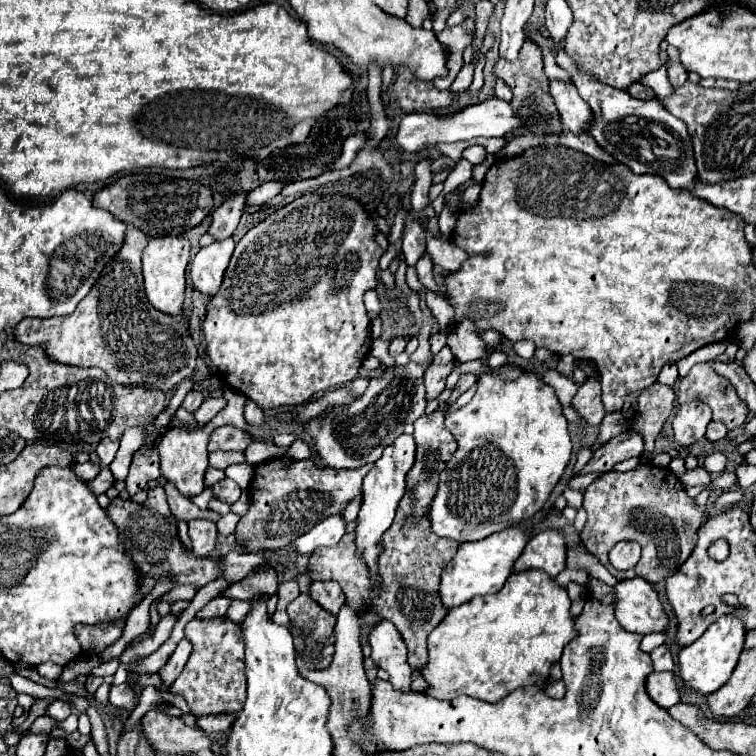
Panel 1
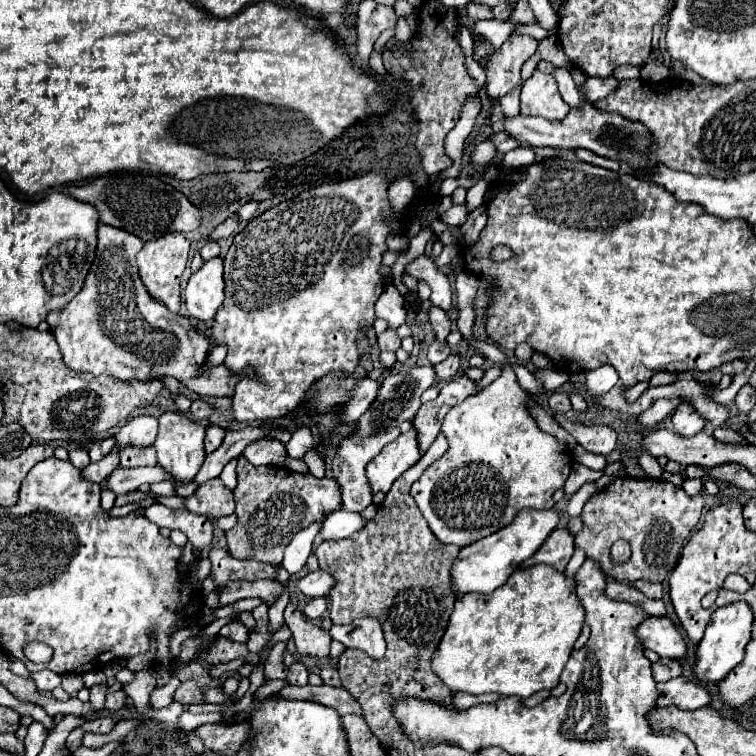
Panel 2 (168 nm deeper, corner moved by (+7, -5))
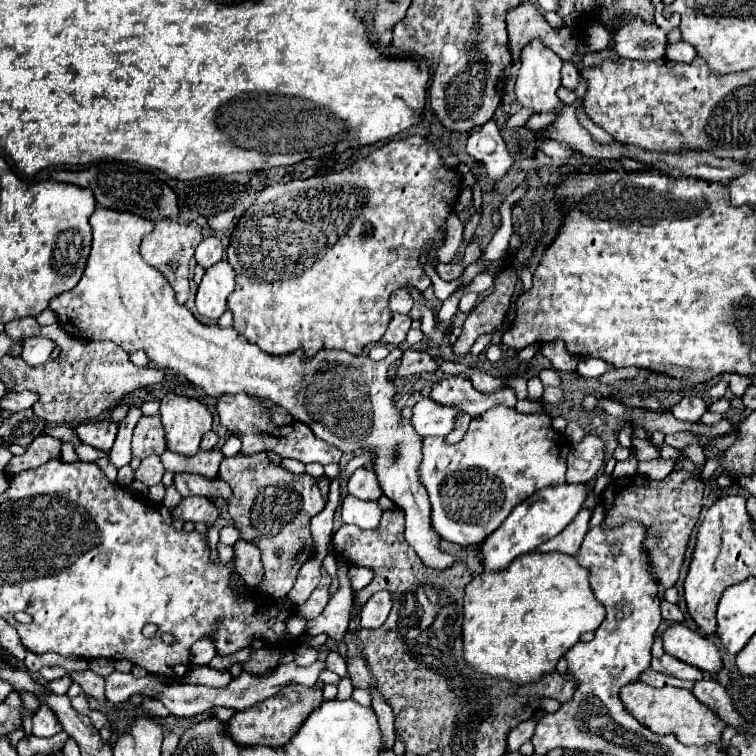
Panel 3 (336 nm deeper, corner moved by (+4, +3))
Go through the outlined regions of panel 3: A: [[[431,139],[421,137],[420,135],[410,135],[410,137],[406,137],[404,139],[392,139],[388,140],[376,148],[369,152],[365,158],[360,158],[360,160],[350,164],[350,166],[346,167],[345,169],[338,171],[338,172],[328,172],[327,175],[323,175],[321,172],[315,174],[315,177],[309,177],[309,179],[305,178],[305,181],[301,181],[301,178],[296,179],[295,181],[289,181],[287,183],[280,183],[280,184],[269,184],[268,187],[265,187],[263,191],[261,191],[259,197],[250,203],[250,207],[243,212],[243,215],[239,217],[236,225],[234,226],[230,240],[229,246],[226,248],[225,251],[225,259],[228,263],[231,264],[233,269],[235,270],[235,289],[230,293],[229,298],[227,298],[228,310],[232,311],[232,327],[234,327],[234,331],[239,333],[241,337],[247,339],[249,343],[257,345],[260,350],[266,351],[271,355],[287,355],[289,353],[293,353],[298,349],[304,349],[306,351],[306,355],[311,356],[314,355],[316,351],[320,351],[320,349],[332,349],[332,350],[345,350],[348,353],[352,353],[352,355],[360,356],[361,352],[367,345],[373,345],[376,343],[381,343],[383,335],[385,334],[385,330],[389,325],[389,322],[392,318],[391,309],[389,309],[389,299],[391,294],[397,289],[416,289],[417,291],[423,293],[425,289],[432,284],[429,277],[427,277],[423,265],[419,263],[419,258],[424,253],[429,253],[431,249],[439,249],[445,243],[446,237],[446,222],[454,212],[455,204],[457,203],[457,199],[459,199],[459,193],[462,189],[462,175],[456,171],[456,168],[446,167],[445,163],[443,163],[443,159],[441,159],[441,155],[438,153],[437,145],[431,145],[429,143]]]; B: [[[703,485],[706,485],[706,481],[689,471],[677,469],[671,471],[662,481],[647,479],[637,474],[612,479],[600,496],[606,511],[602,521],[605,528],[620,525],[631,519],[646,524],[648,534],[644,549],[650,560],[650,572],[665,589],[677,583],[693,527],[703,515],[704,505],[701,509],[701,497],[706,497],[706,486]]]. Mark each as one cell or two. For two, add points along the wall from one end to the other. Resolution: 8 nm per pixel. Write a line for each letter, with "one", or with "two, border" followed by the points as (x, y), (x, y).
A: one
B: one

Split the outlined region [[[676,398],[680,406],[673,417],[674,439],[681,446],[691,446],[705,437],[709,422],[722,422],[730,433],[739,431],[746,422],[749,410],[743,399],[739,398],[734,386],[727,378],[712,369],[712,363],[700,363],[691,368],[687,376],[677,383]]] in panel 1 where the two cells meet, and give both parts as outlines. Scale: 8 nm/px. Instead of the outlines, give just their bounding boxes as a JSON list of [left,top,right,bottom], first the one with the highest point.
[[676,363,749,433],[672,401,712,446]]

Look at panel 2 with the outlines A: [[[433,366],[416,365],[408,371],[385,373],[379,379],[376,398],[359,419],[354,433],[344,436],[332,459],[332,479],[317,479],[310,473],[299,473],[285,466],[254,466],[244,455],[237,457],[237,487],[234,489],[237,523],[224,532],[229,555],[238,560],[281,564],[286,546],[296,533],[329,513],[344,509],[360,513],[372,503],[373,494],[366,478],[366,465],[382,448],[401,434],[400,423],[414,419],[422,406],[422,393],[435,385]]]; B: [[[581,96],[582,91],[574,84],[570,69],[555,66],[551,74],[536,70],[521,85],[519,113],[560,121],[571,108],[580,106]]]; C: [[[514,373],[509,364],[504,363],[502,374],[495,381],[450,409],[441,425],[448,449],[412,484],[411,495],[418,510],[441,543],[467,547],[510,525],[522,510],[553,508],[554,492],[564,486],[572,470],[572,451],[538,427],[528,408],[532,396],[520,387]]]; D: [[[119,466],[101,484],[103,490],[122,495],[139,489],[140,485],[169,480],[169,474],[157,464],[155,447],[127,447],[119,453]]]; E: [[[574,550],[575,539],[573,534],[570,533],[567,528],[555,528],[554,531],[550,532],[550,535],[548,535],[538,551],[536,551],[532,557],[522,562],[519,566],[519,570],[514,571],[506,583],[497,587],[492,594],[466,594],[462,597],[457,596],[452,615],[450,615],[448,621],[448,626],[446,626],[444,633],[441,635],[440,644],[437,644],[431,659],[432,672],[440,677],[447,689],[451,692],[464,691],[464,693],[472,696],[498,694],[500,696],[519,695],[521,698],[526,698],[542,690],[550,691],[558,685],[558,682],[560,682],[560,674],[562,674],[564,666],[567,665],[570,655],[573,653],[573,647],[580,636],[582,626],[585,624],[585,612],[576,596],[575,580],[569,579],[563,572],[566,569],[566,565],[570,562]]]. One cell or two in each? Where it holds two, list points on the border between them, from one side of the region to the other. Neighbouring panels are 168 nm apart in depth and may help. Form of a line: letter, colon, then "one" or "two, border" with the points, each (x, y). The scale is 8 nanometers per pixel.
A: two, border (332, 478), (336, 481), (341, 492), (341, 508)
B: two, border (551, 73), (559, 93), (571, 107)
C: one
D: two, border (157, 464), (153, 466), (135, 466), (131, 469), (119, 466)
E: two, border (519, 568), (544, 563), (563, 572)

